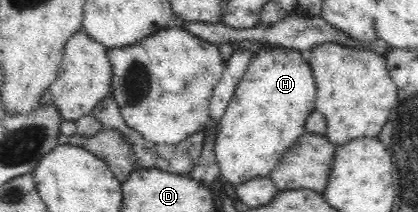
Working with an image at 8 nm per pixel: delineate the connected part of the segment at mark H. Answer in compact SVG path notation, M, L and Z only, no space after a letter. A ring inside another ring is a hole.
M262 48L250 60L216 129L213 154L219 167L220 179L237 186L254 177L266 177L282 159L282 153L292 145L292 141L305 132L305 121L314 109L315 78L306 55L294 49Z

